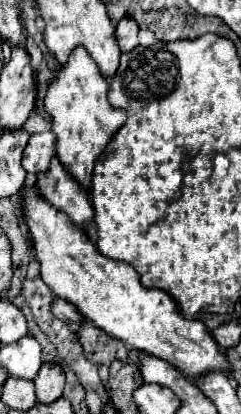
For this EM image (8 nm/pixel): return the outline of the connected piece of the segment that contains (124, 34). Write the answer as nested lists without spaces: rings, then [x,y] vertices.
[[[124,17],[118,27],[116,27],[116,37],[118,37],[118,45],[122,53],[128,53],[134,49],[134,45],[138,45],[138,23],[130,17]]]

